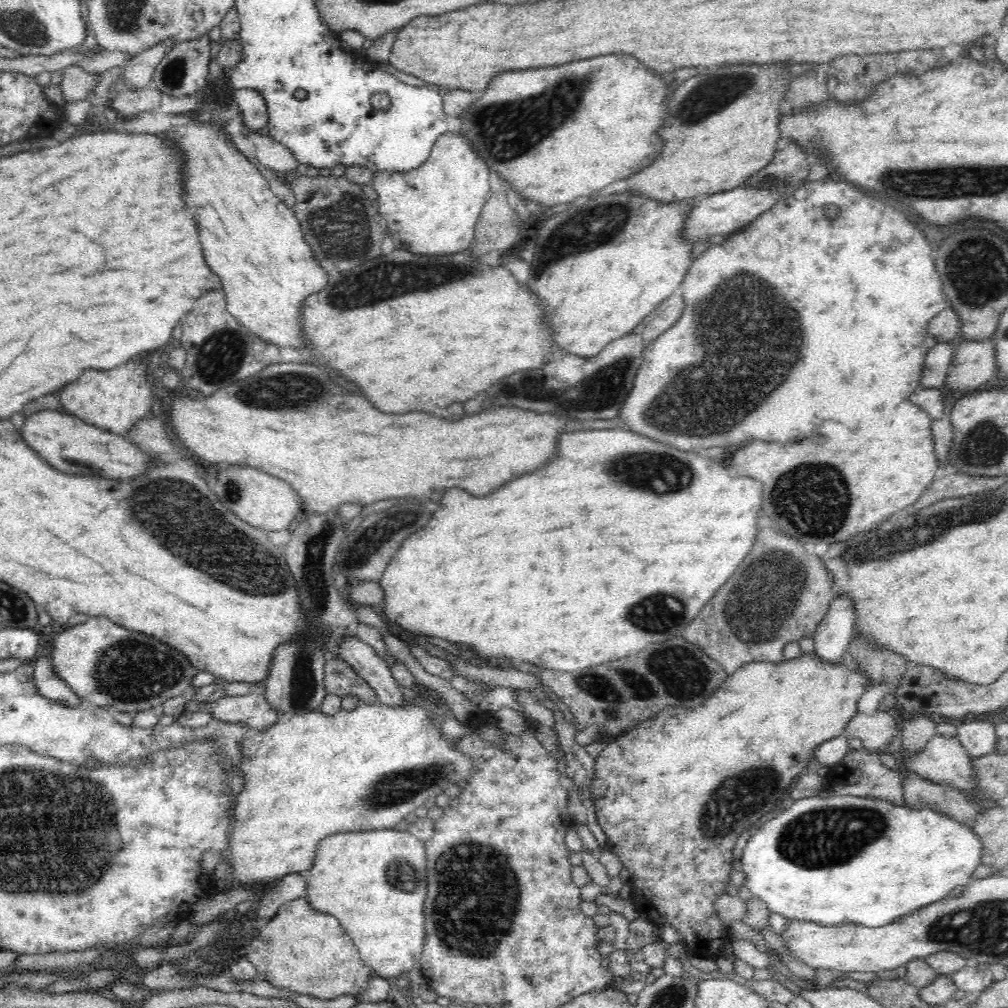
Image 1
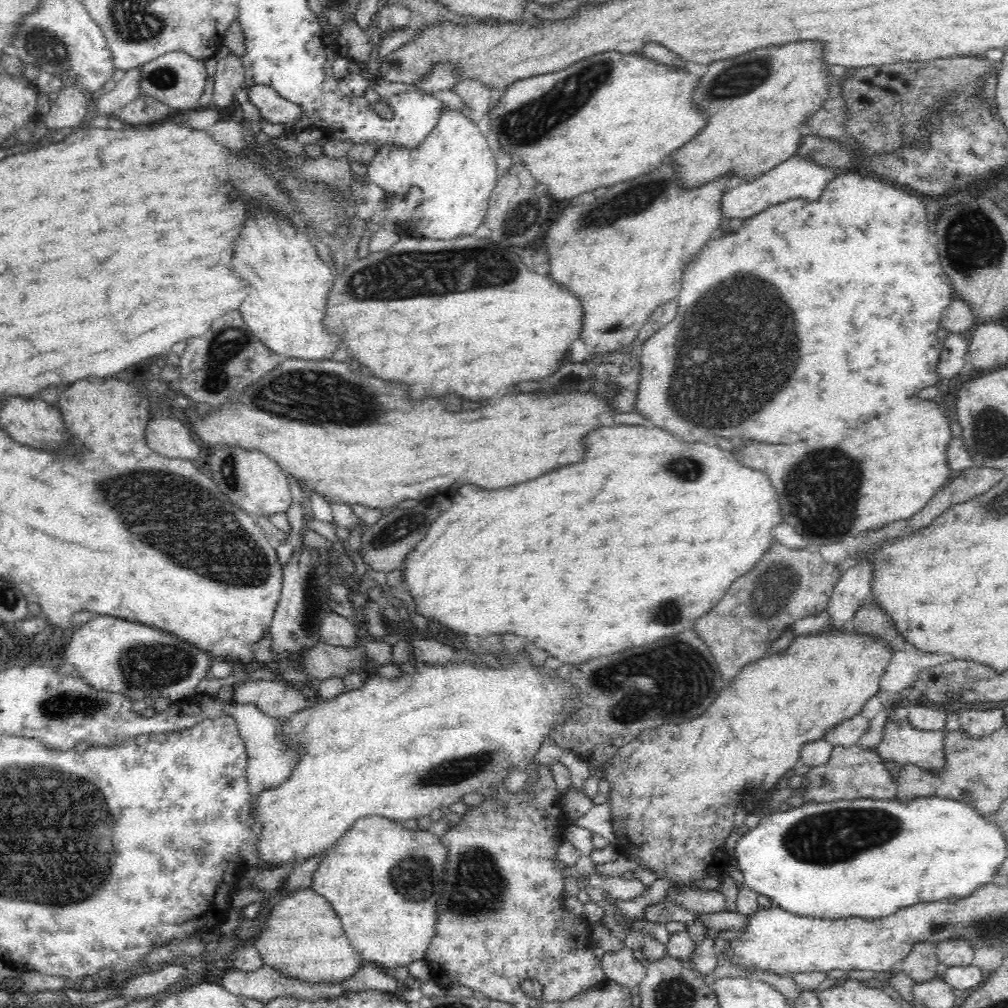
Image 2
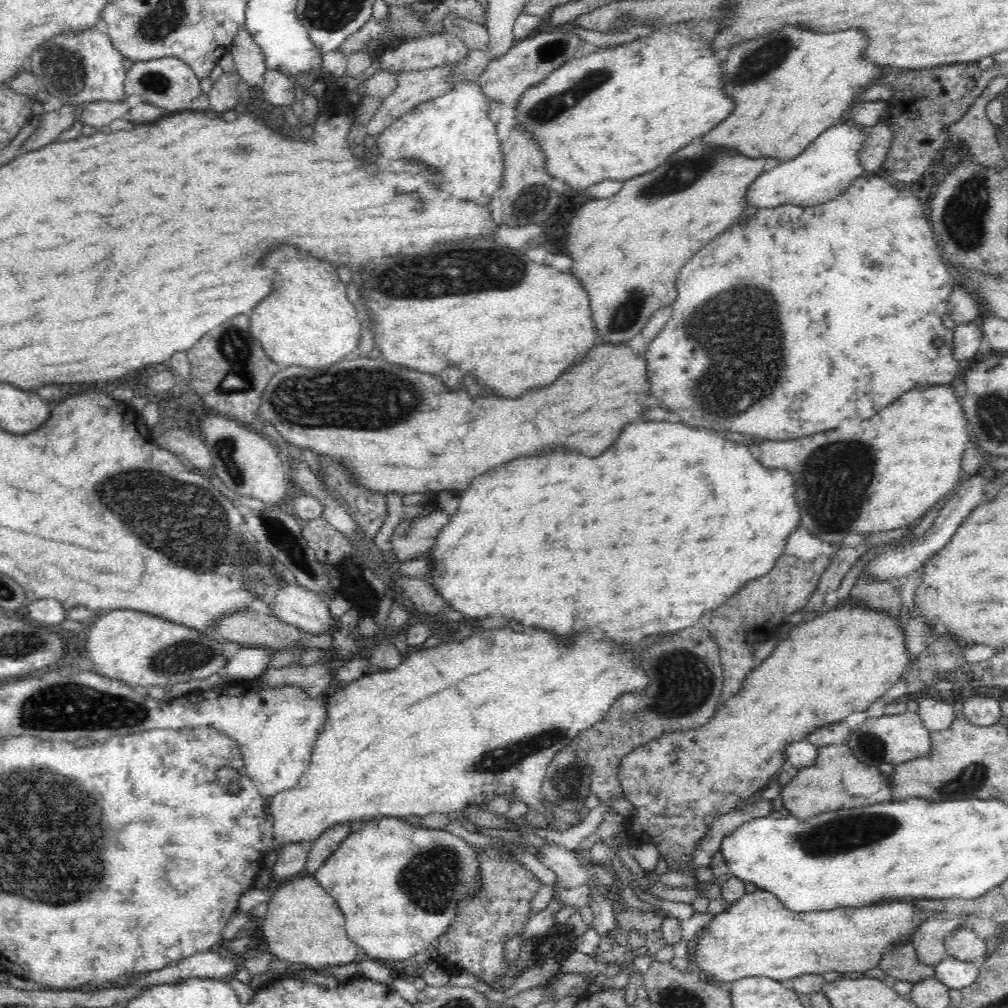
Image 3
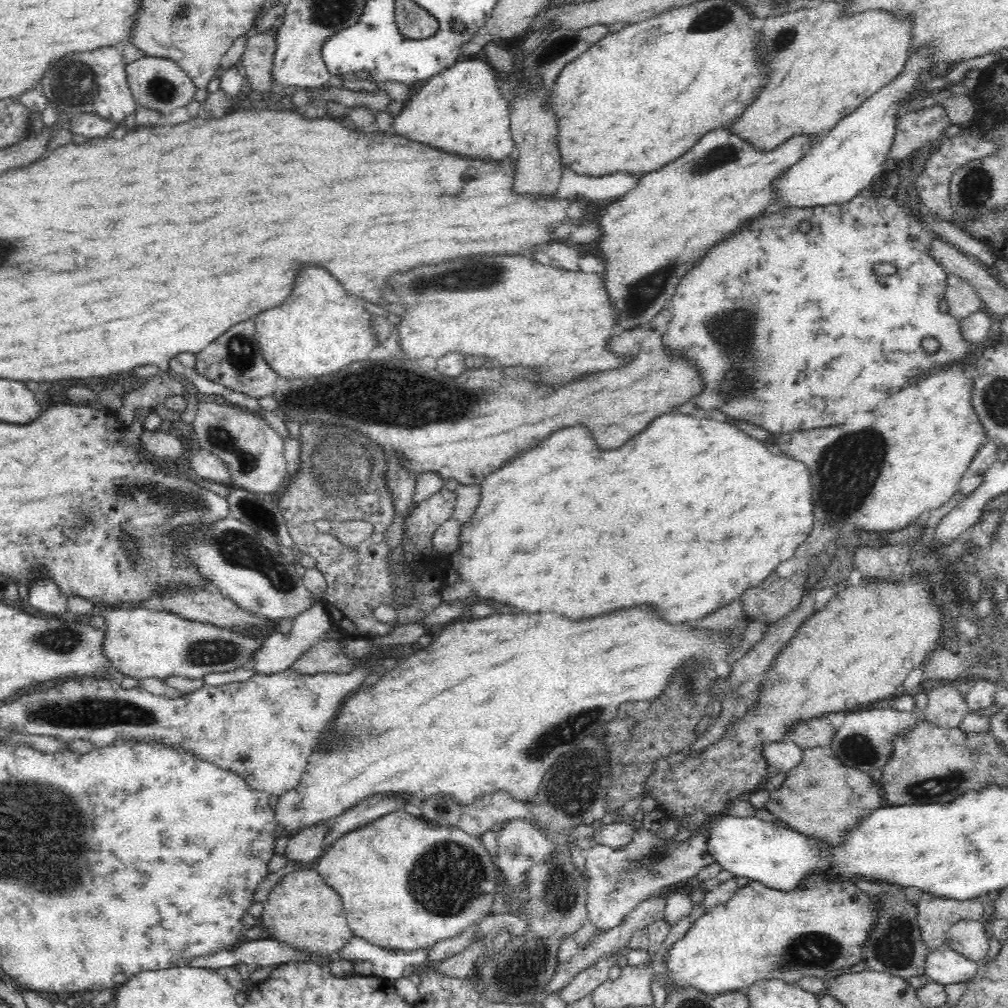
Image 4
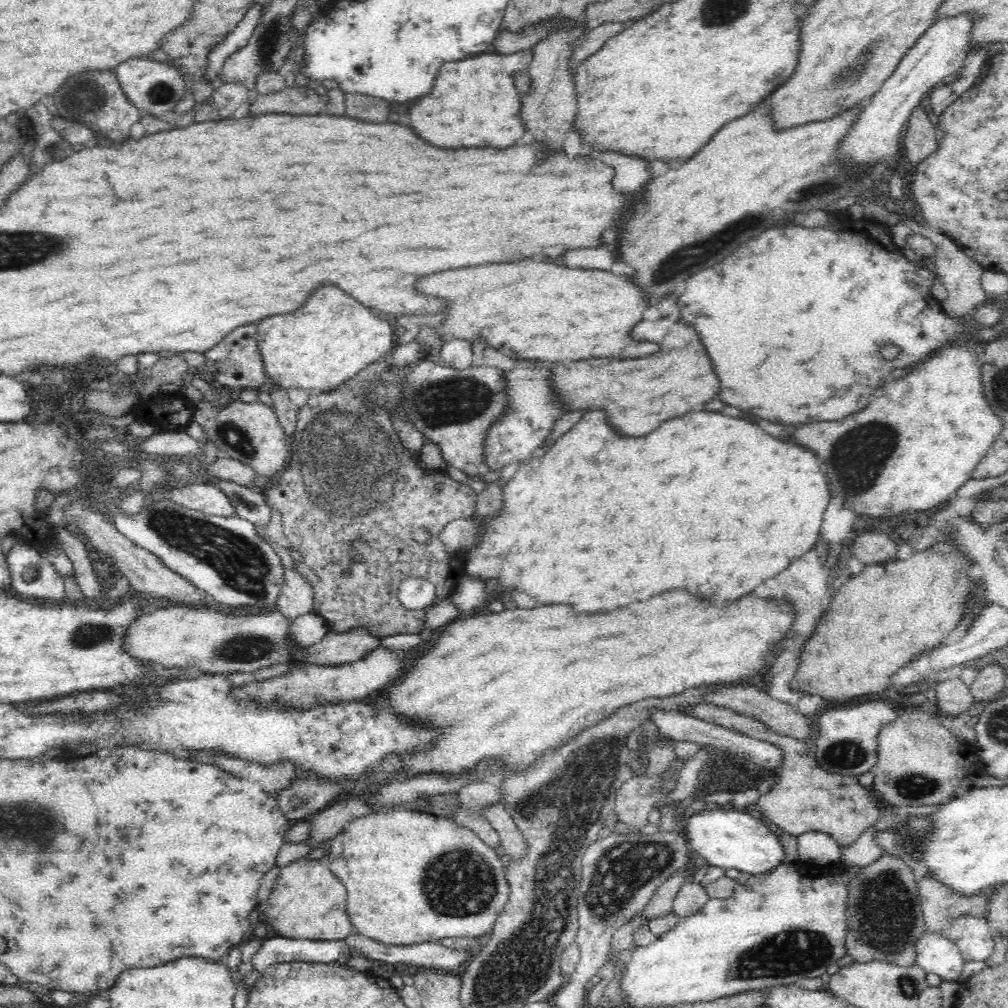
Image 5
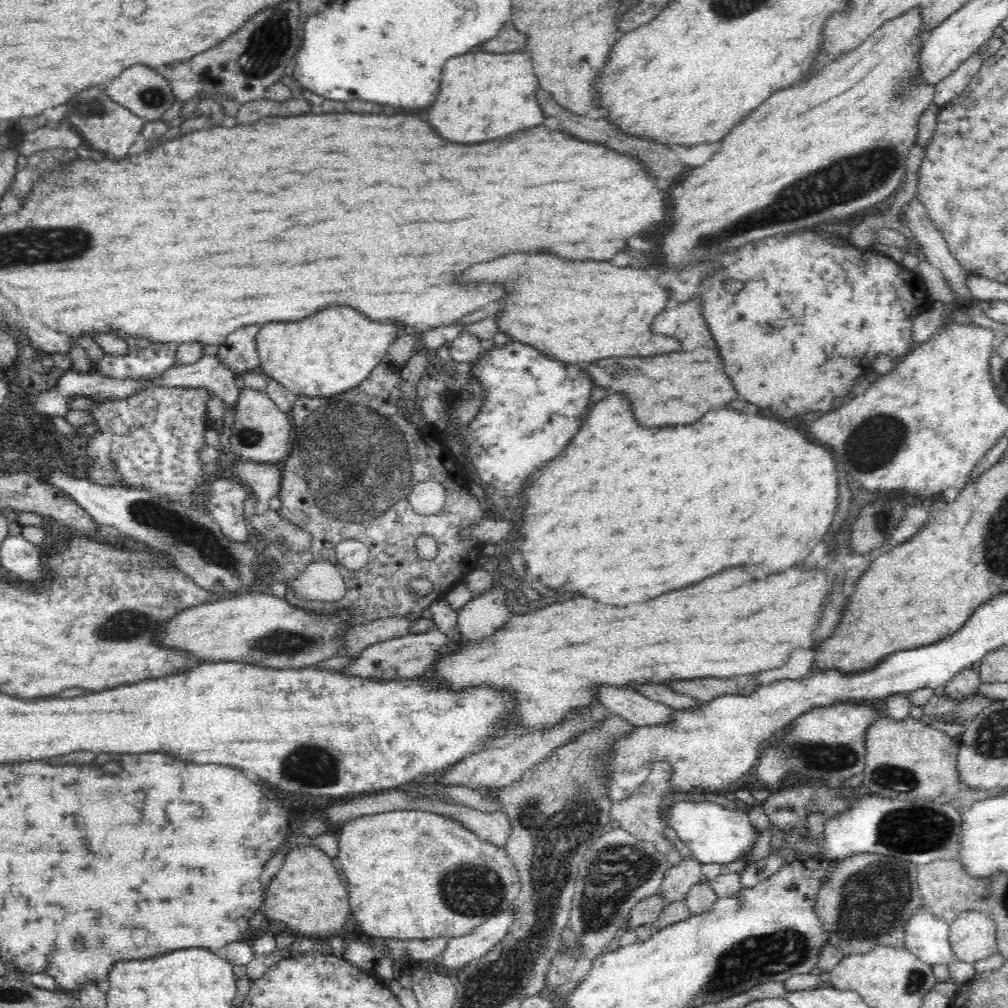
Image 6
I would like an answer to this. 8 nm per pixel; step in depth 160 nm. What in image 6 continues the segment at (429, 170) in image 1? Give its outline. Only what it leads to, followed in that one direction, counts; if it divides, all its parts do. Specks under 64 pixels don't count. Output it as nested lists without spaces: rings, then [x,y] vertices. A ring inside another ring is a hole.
[[[527,49],[502,54],[470,50],[444,64],[440,96],[428,110],[428,120],[442,138],[452,142],[466,144],[502,138],[544,122],[536,99],[539,87]]]

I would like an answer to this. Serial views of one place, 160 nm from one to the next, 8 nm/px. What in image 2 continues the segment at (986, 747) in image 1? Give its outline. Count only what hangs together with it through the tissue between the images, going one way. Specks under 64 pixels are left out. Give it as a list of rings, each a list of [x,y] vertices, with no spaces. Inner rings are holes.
[[[964,707],[957,713],[960,717],[960,728],[973,738],[990,736],[1006,725],[1003,708],[972,709]]]

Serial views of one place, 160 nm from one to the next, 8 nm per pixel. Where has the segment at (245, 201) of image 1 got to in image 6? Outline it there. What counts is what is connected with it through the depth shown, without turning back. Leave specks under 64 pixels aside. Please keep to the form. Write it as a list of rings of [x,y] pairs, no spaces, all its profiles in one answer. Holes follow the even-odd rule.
[[[332,306],[332,308],[326,308],[310,318],[304,318],[300,322],[268,322],[261,325],[257,336],[257,349],[260,357],[259,370],[267,374],[269,379],[277,380],[280,384],[284,385],[288,390],[292,391],[296,395],[304,394],[308,398],[328,398],[328,396],[334,396],[340,394],[340,392],[346,392],[346,388],[354,388],[358,384],[362,384],[372,374],[372,370],[376,368],[377,364],[380,364],[382,360],[385,360],[389,346],[391,342],[394,342],[398,336],[398,328],[392,324],[384,324],[384,322],[372,322],[370,318],[366,318],[364,314],[358,314],[358,310],[350,310],[348,306]]]

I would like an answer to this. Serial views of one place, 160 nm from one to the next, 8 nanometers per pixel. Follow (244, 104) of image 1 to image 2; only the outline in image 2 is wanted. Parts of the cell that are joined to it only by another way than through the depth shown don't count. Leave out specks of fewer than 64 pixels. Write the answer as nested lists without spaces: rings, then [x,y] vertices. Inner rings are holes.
[[[260,83],[248,90],[248,99],[260,109],[260,116],[272,124],[294,126],[302,118],[302,107],[290,102],[274,90],[272,86]]]

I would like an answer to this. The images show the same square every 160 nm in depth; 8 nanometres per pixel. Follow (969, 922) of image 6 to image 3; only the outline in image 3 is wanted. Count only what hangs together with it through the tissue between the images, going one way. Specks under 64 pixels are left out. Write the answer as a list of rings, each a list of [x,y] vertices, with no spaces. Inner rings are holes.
[[[956,927],[945,939],[946,954],[958,960],[979,963],[986,954],[986,944],[970,927]]]

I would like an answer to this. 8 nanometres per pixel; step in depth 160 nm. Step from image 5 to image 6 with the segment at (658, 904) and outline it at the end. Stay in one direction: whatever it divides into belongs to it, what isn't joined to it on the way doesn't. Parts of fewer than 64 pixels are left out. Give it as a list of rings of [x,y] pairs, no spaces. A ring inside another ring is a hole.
[[[693,857],[692,860],[682,858],[677,865],[668,869],[660,888],[666,904],[685,900],[690,888],[700,882],[702,866],[702,862]]]

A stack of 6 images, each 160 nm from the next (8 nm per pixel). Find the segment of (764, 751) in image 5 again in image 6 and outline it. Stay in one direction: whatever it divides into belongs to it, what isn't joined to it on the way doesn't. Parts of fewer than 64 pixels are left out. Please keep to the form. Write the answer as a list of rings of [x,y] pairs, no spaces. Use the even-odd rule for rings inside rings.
[[[598,686],[598,703],[636,727],[670,724],[674,718],[671,707],[644,697],[633,688]]]

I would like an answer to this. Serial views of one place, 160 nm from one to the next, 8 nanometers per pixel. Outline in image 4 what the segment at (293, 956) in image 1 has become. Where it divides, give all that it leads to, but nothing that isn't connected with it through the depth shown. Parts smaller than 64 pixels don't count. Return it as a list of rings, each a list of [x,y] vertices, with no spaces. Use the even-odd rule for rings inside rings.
[[[299,868],[283,876],[270,891],[263,906],[262,919],[270,938],[290,944],[300,951],[308,951],[316,958],[325,955],[324,961],[342,957],[341,950],[354,936],[347,923],[347,916],[338,892],[330,888],[315,870]]]

